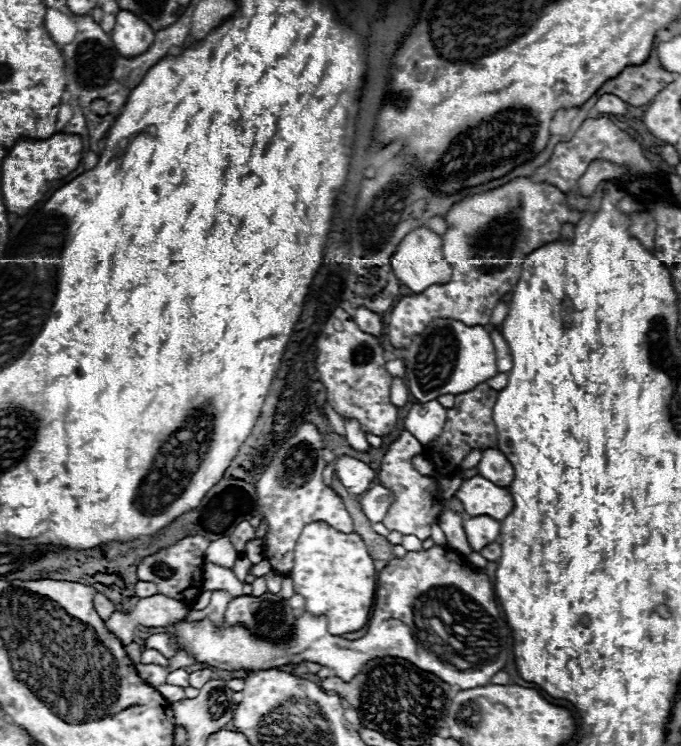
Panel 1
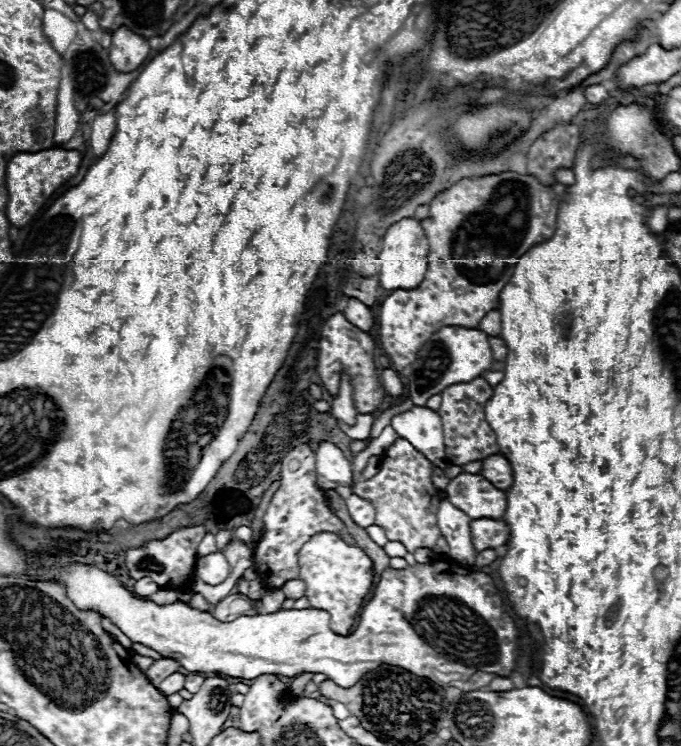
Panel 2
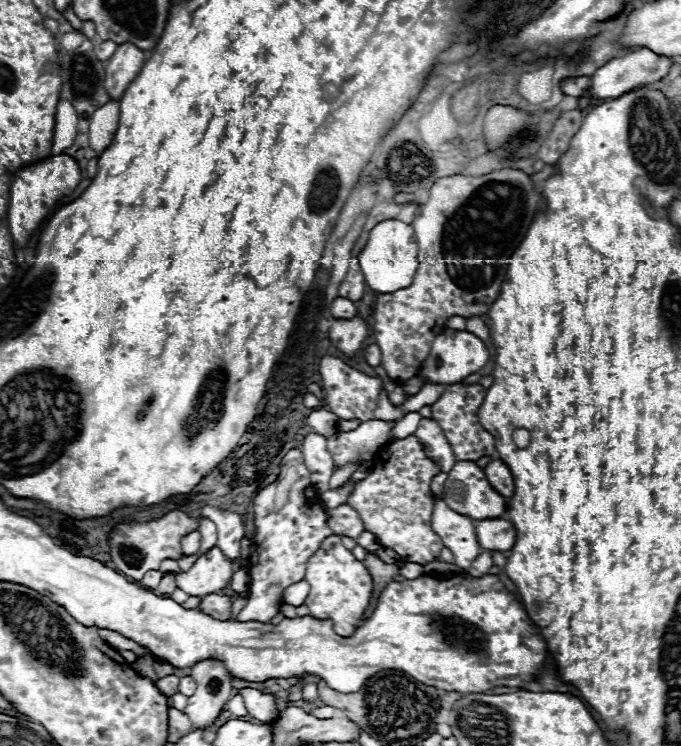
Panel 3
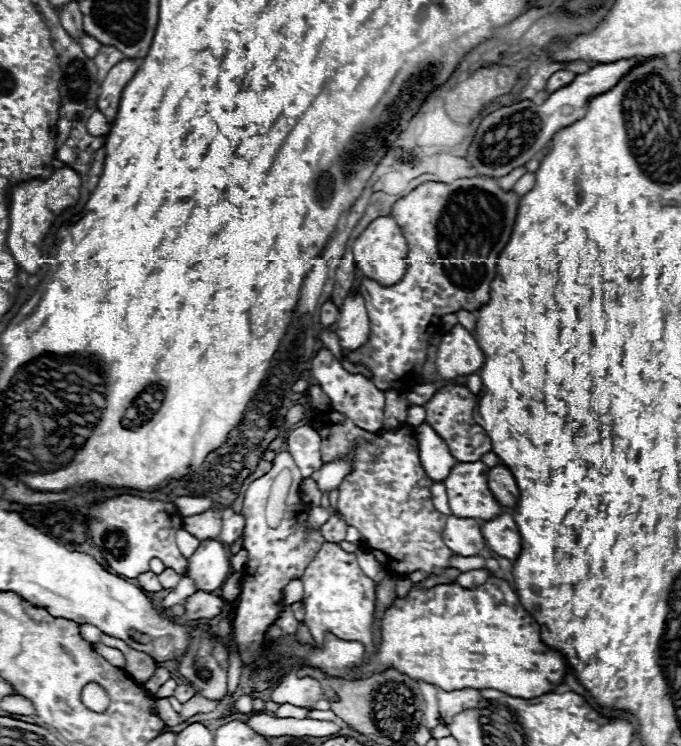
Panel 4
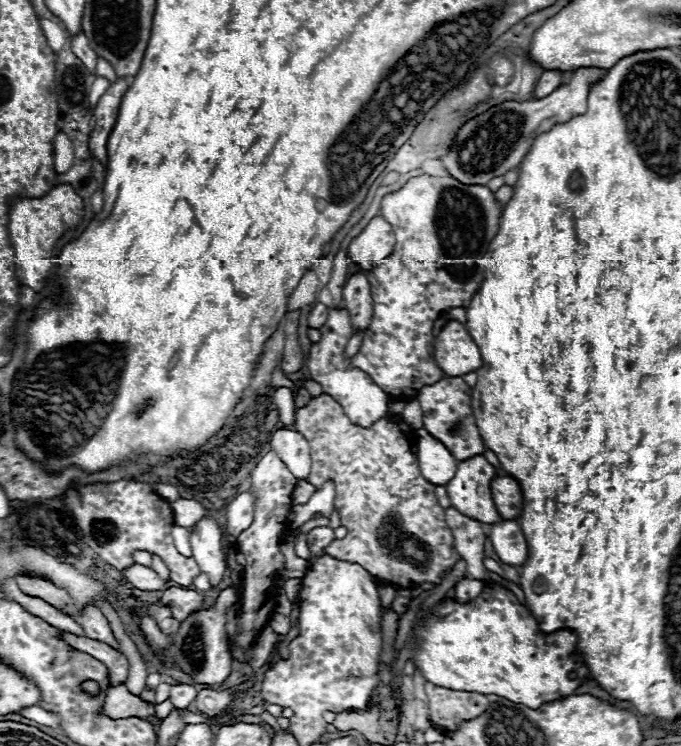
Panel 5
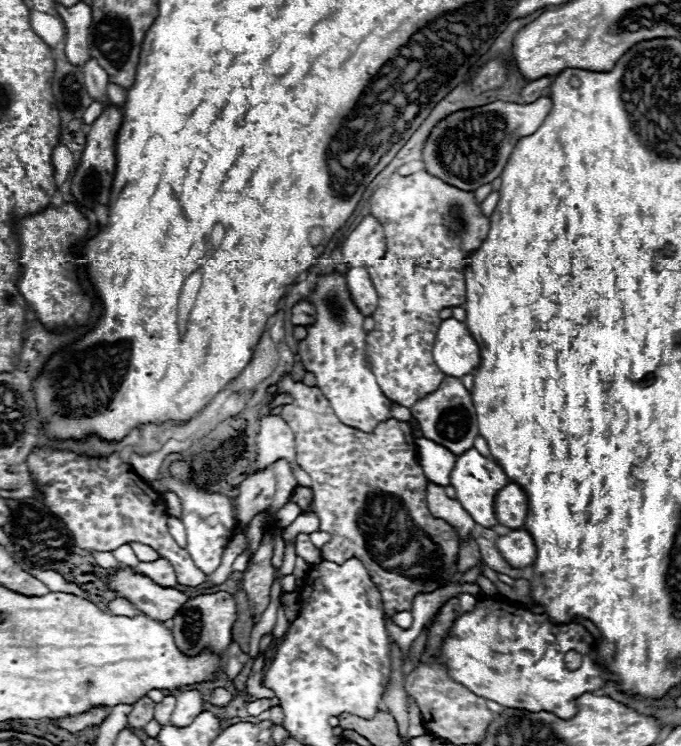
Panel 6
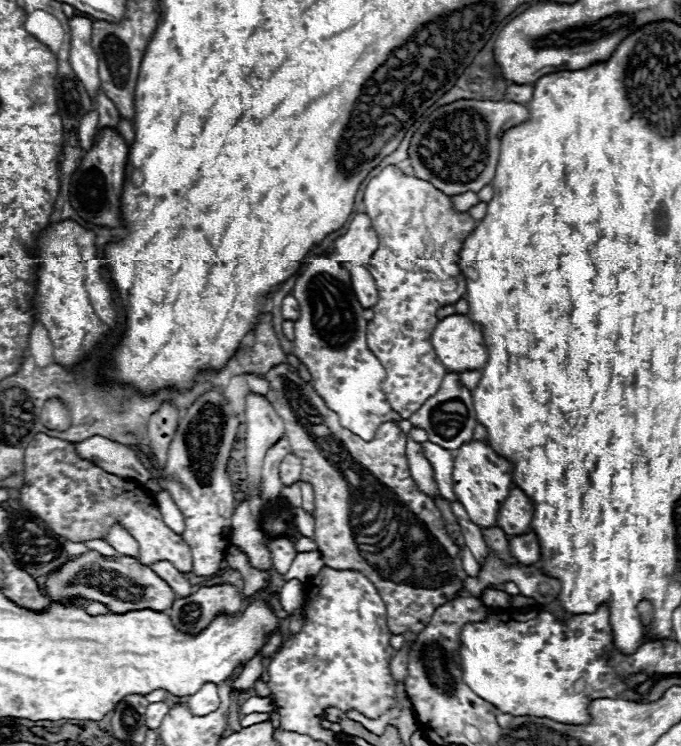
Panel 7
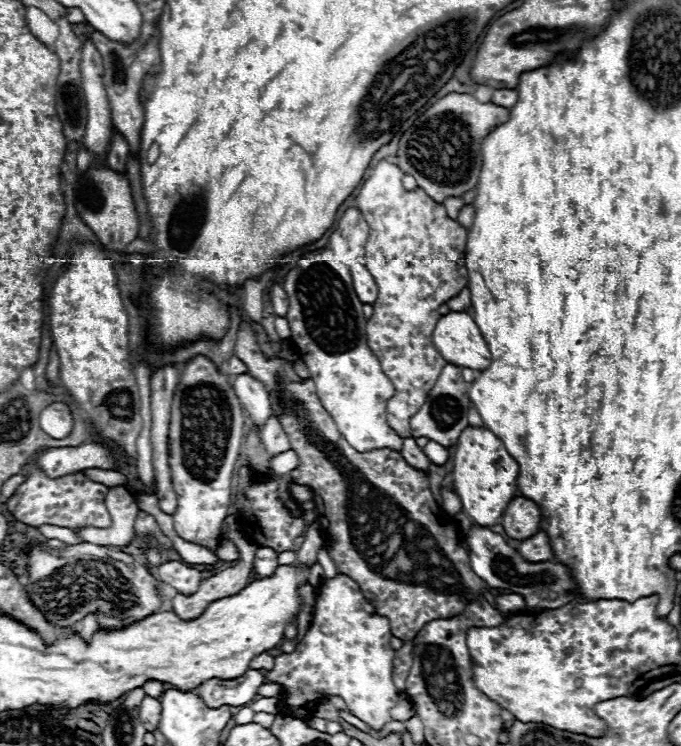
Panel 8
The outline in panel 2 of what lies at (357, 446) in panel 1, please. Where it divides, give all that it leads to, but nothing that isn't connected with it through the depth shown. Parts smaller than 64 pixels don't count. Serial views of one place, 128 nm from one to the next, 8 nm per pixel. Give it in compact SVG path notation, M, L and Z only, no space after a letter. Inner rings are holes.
M340 374L340 388L338 388L338 394L330 400L330 410L332 414L342 420L344 424L348 426L354 426L356 424L356 408L354 408L354 388L350 384L350 378L348 374Z

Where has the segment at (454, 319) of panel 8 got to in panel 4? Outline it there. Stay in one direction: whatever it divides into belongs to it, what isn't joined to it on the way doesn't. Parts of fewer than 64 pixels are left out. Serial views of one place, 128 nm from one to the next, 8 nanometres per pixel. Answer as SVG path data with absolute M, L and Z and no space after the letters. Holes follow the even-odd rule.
M460 324L448 330L436 354L436 368L442 380L452 380L458 376L474 374L484 364L484 352L480 350L476 338Z

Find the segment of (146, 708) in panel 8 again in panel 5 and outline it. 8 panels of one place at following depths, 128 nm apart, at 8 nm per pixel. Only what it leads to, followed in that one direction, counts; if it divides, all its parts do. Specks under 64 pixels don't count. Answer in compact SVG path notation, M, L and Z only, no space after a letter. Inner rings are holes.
M178 684L178 686L172 686L170 688L170 702L176 706L176 708L186 708L194 702L196 698L196 688L190 686L190 684Z

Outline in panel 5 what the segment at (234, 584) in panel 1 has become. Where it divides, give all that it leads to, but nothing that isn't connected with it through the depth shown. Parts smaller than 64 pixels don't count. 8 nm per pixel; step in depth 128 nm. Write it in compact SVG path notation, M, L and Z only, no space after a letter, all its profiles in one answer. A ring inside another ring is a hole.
M204 516L190 530L192 558L198 562L200 570L210 576L212 586L216 586L226 572L226 552L222 546L224 530L214 516Z

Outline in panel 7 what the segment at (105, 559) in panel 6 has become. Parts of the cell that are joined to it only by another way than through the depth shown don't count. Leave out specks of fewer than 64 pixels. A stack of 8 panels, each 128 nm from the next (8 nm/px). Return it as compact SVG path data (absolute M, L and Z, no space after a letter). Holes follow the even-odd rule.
M64 540L62 542L62 548L68 556L78 556L78 554L84 554L88 552L88 548L82 544L82 542L72 542L72 540Z

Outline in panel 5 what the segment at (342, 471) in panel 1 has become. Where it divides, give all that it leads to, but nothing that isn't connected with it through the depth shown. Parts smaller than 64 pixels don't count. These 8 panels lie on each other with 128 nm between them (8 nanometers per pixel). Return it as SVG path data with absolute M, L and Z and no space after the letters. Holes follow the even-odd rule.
M276 428L270 436L270 450L288 466L288 470L298 478L306 480L310 474L310 446L300 432L288 428Z

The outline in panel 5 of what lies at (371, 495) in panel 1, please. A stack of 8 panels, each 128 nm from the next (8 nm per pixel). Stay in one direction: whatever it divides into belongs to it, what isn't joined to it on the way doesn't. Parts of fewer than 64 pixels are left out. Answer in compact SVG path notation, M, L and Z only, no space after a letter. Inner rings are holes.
M318 526L312 528L308 532L308 548L310 548L310 558L308 560L316 560L320 558L320 554L324 554L324 548L334 540L334 530L326 528L326 526Z

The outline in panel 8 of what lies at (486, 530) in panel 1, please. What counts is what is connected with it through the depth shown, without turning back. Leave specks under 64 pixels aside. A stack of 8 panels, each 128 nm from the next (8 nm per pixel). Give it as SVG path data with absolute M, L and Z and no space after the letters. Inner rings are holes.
M544 532L534 534L528 540L522 540L518 546L518 552L528 560L528 562L548 562L554 558L552 546L548 542L548 536Z

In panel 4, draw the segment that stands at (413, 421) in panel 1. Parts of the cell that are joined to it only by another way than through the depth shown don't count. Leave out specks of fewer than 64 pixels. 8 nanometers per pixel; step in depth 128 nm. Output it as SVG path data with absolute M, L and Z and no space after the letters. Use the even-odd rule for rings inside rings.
M426 422L416 428L420 464L432 482L444 482L458 460L450 454L446 442ZM338 460L338 462L326 464L326 466L322 466L320 470L316 470L316 474L312 474L312 478L316 480L318 490L320 490L322 494L326 494L326 492L332 492L334 488L338 488L340 482L342 482L342 478L344 478L348 472L350 472L350 464Z

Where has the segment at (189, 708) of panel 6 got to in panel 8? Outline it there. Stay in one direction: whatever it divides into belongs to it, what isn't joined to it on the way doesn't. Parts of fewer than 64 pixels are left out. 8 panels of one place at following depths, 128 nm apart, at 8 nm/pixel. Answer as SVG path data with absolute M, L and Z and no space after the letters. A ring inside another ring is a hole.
M250 668L240 678L232 678L232 680L212 678L208 682L200 684L196 690L210 708L218 708L224 704L242 706L242 704L254 700L254 696L262 684L264 684L262 672Z

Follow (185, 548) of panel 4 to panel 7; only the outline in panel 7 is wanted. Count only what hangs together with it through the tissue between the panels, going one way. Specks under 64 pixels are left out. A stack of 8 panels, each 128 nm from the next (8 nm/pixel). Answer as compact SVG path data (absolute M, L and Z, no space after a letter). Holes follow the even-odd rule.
M160 490L158 494L154 494L154 498L156 498L156 506L158 506L166 526L170 526L176 534L182 534L184 532L184 518L180 514L180 508L172 500L172 496L166 490Z

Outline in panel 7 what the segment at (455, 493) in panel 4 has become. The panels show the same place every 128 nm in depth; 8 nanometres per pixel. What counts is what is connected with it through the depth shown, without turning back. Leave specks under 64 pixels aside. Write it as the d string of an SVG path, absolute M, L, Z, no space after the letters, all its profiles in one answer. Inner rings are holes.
M480 440L466 442L464 446L460 446L460 450L454 450L452 454L454 454L452 480L454 480L454 492L460 504L464 506L464 510L468 512L474 524L484 528L496 526L498 510L514 486L512 462L508 462L506 458L500 458L500 454L496 454L492 446L488 446L488 442L480 442Z

